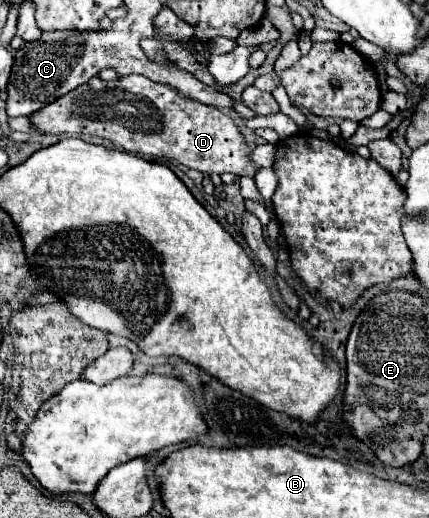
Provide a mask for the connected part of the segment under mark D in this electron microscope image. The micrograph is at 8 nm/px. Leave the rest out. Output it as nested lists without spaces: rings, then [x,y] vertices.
[[[134,73],[114,81],[92,77],[86,85],[34,113],[30,121],[42,133],[96,135],[128,153],[170,157],[204,175],[232,173],[236,177],[254,177],[258,173],[250,157],[252,147],[224,111],[182,97],[176,89]]]

